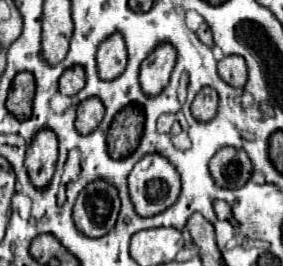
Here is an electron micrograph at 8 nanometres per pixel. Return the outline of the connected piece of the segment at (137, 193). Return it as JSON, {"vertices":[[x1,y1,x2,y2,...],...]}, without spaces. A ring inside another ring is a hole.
{"vertices":[[161,153,145,155,129,173,129,195,141,217,165,211,177,201,179,191,179,171]]}

